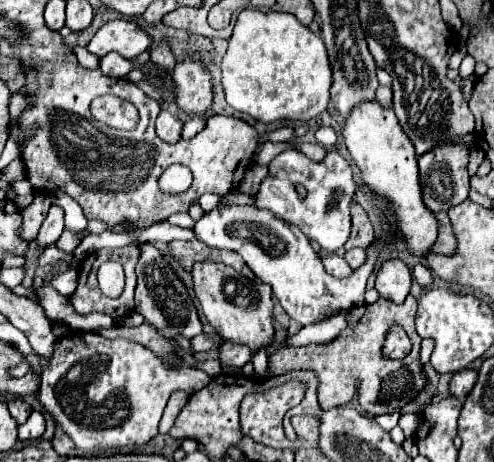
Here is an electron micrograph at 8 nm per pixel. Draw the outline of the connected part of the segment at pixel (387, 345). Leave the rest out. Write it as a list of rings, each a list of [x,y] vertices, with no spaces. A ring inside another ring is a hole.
[[[394,326],[390,328],[390,332],[386,334],[386,340],[384,340],[384,348],[382,348],[382,354],[390,360],[402,360],[404,356],[410,354],[410,338],[406,336],[404,328],[402,326]]]

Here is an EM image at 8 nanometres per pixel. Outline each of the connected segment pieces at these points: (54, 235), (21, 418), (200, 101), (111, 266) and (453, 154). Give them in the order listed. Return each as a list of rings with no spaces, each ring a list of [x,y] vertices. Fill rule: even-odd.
[[[52,206],[38,236],[36,236],[36,244],[40,248],[48,248],[48,246],[56,244],[62,230],[64,230],[64,210],[60,206]]]
[[[10,400],[10,402],[8,402],[8,408],[10,408],[12,418],[14,418],[18,424],[26,422],[28,416],[32,414],[32,408],[30,408],[30,404],[28,404],[26,400]]]
[[[190,58],[174,66],[176,104],[184,112],[204,114],[212,106],[212,76],[200,62]]]
[[[104,262],[100,266],[100,290],[110,296],[118,298],[124,288],[124,270],[118,262]]]
[[[466,134],[458,144],[442,144],[442,146],[438,146],[438,148],[434,148],[434,150],[430,150],[418,158],[422,200],[430,212],[438,214],[438,212],[448,210],[448,208],[452,208],[452,206],[456,206],[468,198],[470,176],[466,172],[466,164],[468,164],[470,148],[466,146],[466,142],[472,142],[472,140],[474,140],[474,136]]]

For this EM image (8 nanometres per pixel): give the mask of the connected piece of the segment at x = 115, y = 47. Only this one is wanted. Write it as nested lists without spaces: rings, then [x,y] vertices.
[[[120,18],[106,22],[86,46],[88,52],[102,58],[108,52],[118,52],[122,56],[136,58],[138,54],[146,52],[152,44],[152,36],[146,34],[134,20]]]

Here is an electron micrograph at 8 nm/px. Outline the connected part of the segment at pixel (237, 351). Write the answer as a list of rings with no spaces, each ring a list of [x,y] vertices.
[[[222,342],[222,346],[220,346],[220,360],[226,366],[230,364],[230,366],[242,368],[246,362],[252,360],[252,352],[250,352],[250,348],[246,348],[246,344]]]

